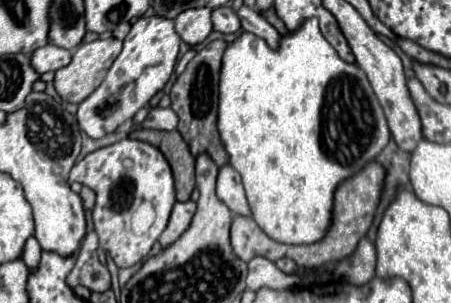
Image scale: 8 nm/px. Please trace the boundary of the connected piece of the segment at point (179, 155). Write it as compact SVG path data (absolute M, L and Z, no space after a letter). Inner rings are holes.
M138 128L138 130L132 130L130 136L156 146L166 156L166 160L174 172L176 198L188 200L194 190L194 156L190 154L188 144L180 138L180 132L178 130L164 132L164 130Z

